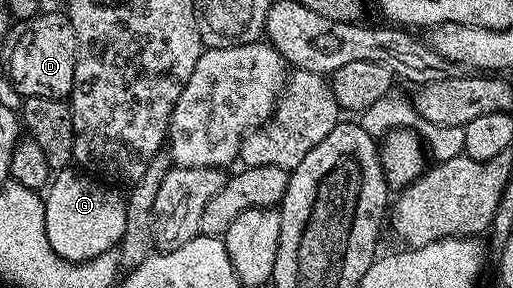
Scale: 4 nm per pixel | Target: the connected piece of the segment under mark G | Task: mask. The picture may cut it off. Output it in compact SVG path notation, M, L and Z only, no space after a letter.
M65 169L53 174L47 188L44 200L44 224L46 225L46 237L50 241L50 249L58 253L71 263L84 263L87 259L98 257L102 253L113 250L119 244L122 232L126 229L126 205L127 198L119 195L115 186L85 173L83 170Z

